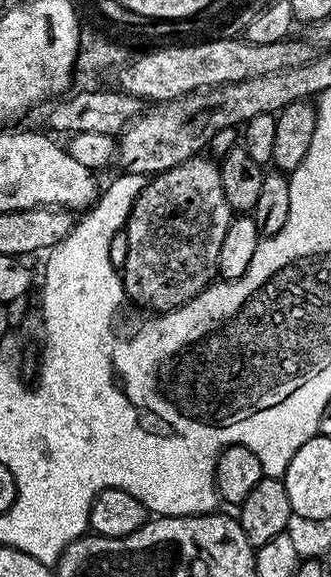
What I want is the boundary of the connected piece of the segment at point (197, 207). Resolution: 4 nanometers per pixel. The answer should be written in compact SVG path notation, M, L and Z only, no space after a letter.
M211 157L203 158L186 159L181 165L148 178L127 218L129 254L121 268L123 289L130 302L132 299L137 306L148 307L151 313L176 311L211 286L219 274L217 256L221 253L233 212L221 185L219 163Z

